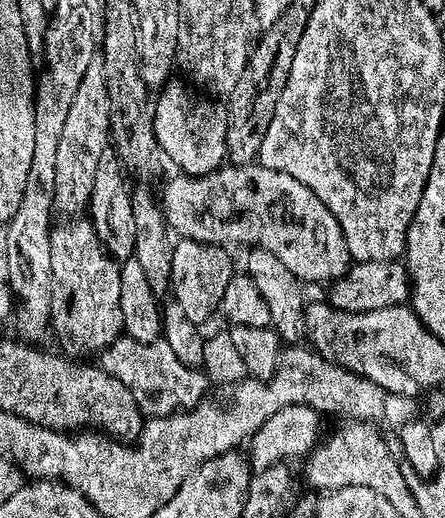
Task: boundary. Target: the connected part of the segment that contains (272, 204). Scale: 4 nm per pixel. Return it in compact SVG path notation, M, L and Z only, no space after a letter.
M223 165L214 171L209 171L206 175L183 175L175 174L175 179L170 179L166 184L160 187L160 202L162 204L162 212L166 218L166 224L170 226L171 232L175 236L191 239L197 243L213 243L215 245L231 245L230 243L250 243L254 247L262 247L266 251L276 253L276 257L280 257L280 261L284 261L284 265L288 265L288 269L292 269L292 273L303 284L309 283L326 283L333 284L335 279L342 278L352 266L350 258L350 250L346 244L346 238L342 232L341 225L336 221L336 217L328 210L322 202L316 197L316 193L312 193L304 185L300 185L300 181L296 181L296 177L288 177L288 173L280 173L276 169L268 169L261 165L251 166L233 166Z

